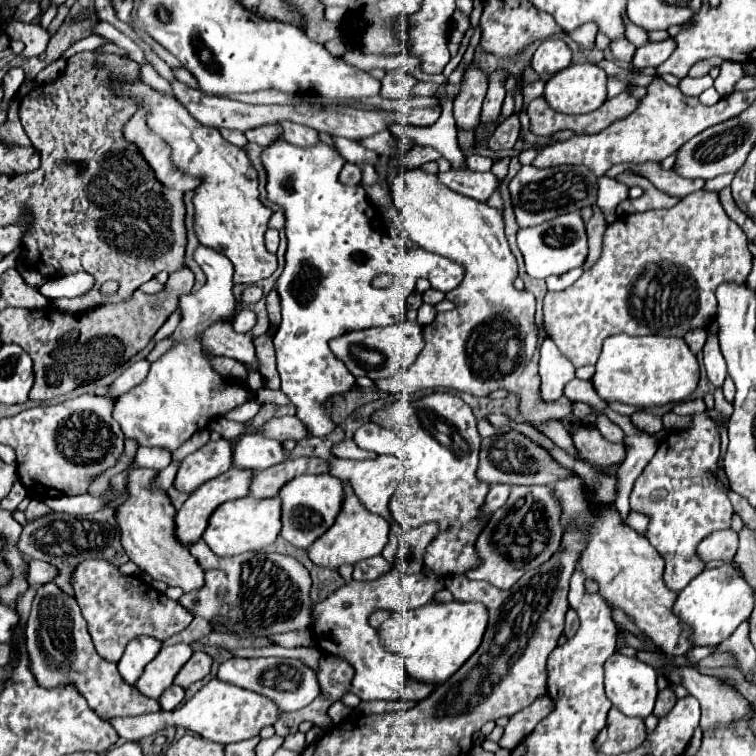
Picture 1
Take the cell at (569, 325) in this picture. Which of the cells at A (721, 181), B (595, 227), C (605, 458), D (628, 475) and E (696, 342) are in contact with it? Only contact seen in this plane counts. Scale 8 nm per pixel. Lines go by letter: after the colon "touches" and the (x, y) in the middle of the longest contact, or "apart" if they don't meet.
A: touches (710, 190)
B: touches (600, 250)
C: apart
D: apart
E: touches (693, 330)

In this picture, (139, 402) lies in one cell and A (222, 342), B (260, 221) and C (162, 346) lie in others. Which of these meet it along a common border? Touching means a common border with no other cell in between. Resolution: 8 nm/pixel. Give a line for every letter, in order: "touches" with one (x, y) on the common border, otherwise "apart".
A: touches (208, 327)
B: touches (225, 255)
C: touches (167, 350)

